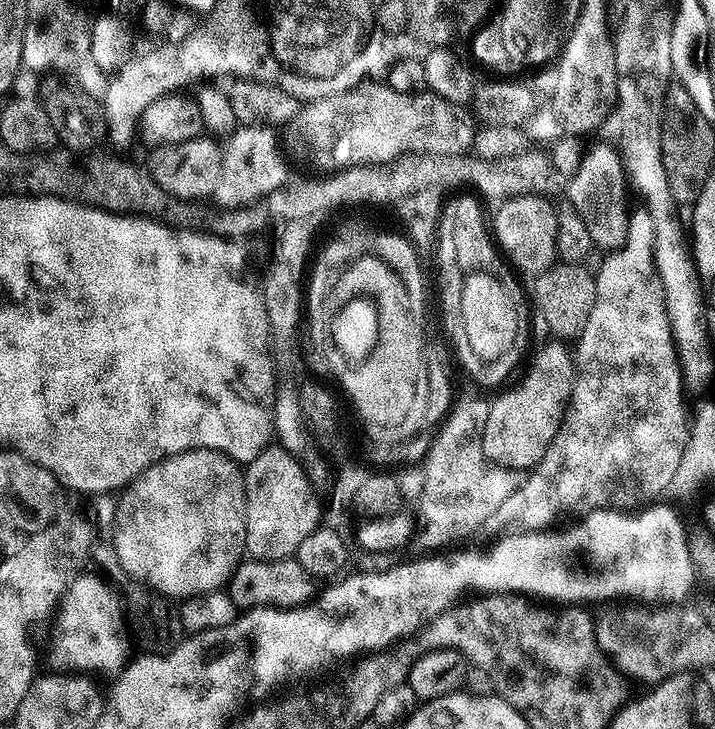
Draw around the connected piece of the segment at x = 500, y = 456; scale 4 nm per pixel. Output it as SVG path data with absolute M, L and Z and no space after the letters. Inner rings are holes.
M551 342L532 360L524 381L517 388L504 392L495 401L491 401L488 417L486 418L486 430L482 438L482 450L486 458L494 463L500 464L503 468L515 468L517 470L531 470L535 468L538 461L546 454L554 434L558 434L560 423L564 421L564 411L568 408L568 400L572 396L572 384L576 380L574 367L574 356L568 352L563 343Z

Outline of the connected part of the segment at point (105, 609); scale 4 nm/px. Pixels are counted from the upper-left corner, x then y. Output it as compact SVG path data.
M80 574L68 585L60 597L54 612L52 624L52 645L48 648L49 669L60 674L96 674L92 672L112 672L119 674L129 663L128 636L124 633L126 612L120 609L120 596L100 576L84 576Z

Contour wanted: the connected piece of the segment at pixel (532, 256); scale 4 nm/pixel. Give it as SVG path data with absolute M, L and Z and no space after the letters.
M519 196L503 201L496 212L496 220L491 221L490 228L494 239L507 263L517 273L525 272L528 278L541 276L557 263L556 235L558 234L557 205L547 196Z

